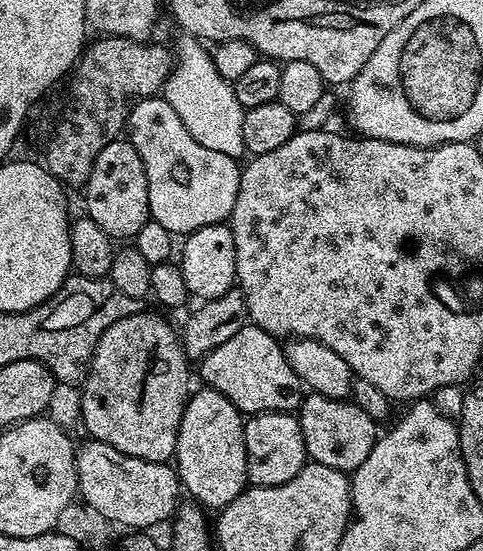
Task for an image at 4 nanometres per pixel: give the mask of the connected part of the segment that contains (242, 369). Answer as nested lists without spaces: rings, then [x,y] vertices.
[[[247,325],[240,333],[228,337],[224,345],[216,345],[212,353],[200,361],[202,380],[205,386],[216,389],[236,405],[243,416],[259,415],[265,411],[297,412],[304,398],[304,388],[300,377],[292,373],[288,365],[283,344],[264,329]]]

